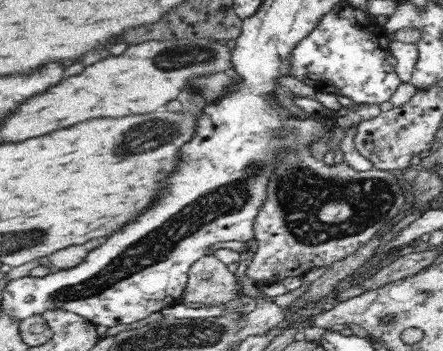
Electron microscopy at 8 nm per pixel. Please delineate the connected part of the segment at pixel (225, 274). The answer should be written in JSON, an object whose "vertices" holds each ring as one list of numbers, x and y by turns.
{"vertices":[[206,255,194,261,182,303,218,304,234,300,241,294,236,289,235,274,217,257]]}

